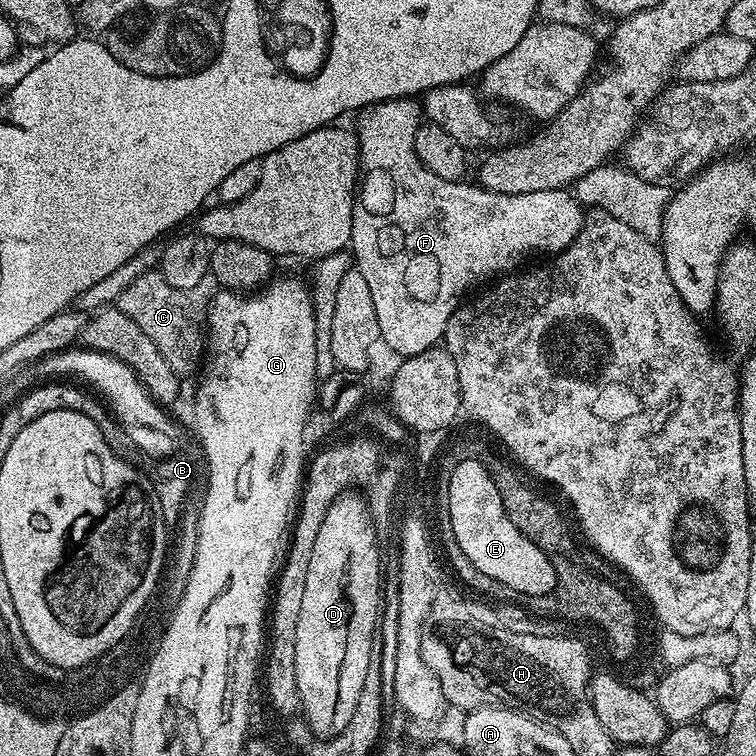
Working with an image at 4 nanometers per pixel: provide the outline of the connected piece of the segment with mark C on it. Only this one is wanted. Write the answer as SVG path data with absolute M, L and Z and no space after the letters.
M149 270L134 278L134 282L130 282L126 290L122 290L114 305L122 310L122 314L126 314L126 318L138 322L142 334L146 334L146 338L150 338L150 342L158 346L158 354L162 354L162 358L170 362L170 370L174 370L181 378L187 378L196 367L201 367L202 357L206 352L201 321L199 324L192 317L192 312L184 300L187 300L185 293L170 286L170 282L166 282L166 278L162 278L158 270Z

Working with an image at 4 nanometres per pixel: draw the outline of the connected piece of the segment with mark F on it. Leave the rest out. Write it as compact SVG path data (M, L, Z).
M415 99L383 100L377 104L369 104L359 113L359 116L360 121L354 125L354 131L357 140L360 141L360 175L358 177L356 205L352 211L350 252L354 257L354 268L361 272L362 276L366 278L367 285L370 286L375 313L378 314L378 327L381 330L383 347L397 352L397 357L403 358L422 354L428 348L437 347L444 339L446 322L450 322L450 314L454 314L454 310L460 307L465 299L464 291L467 288L474 287L479 280L484 280L487 276L500 278L511 273L517 267L515 264L519 262L520 256L526 255L527 252L532 256L538 255L539 252L559 254L564 249L569 248L574 242L574 238L578 238L578 234L583 230L586 223L586 212L582 205L576 201L575 195L571 191L555 188L554 190L534 190L534 194L498 194L481 188L474 182L464 184L465 182L443 180L438 178L438 174L426 170L426 166L420 161L416 153L416 132L422 123L422 108Z

